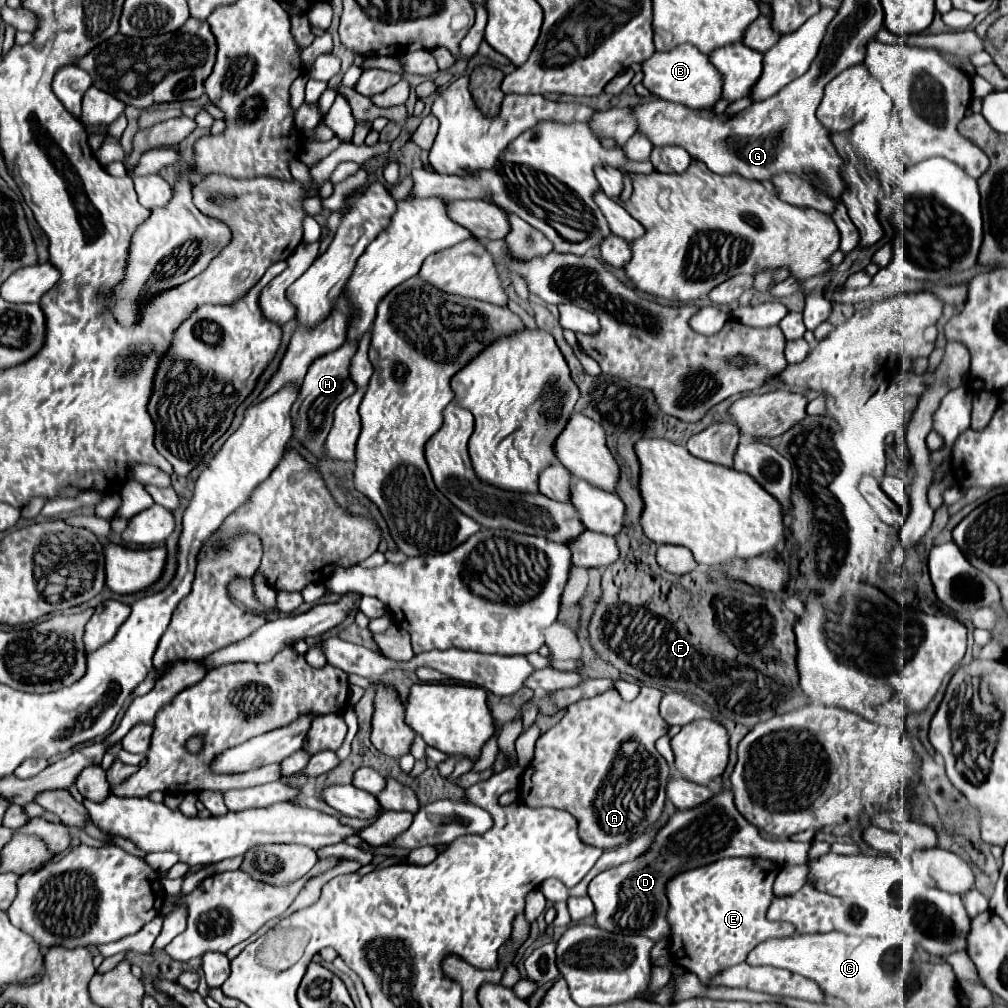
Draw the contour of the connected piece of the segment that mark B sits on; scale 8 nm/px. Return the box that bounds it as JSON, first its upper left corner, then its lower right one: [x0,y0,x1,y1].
[642,44,720,108]

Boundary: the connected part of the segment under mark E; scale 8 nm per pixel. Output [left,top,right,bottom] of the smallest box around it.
[668,858,792,984]

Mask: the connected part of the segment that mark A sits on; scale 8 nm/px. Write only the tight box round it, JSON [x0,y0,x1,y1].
[520,686,670,850]

